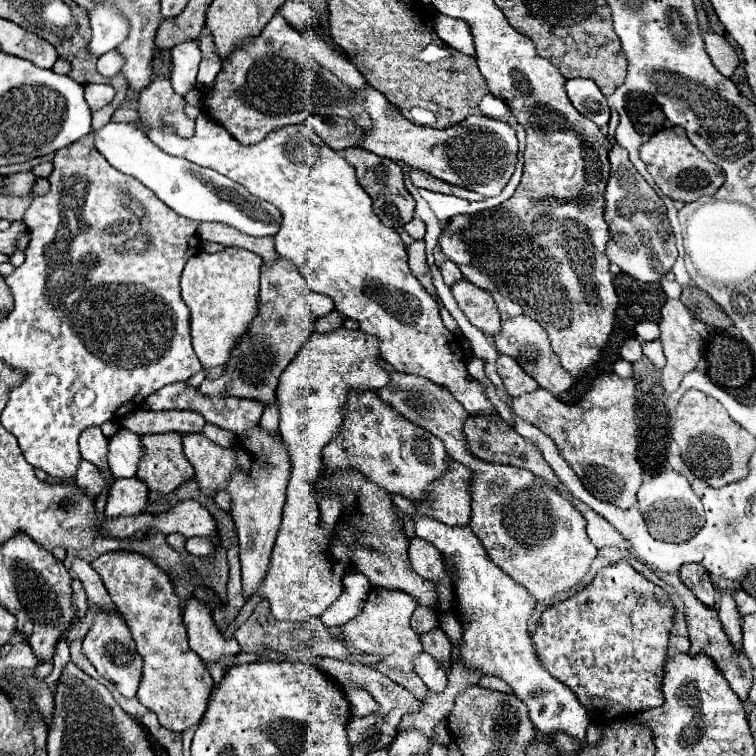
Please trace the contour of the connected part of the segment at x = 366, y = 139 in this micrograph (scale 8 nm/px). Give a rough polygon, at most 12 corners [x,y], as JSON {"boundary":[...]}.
{"boundary":[[317,38],[311,56],[365,98],[361,148],[481,196],[515,172],[509,122],[445,130],[387,114],[387,98]]}

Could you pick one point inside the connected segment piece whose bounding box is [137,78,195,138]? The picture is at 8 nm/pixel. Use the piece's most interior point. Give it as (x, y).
(158, 104)

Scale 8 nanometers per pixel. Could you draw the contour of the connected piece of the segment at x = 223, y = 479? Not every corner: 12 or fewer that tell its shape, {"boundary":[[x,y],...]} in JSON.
{"boundary":[[185,434],[183,452],[203,496],[235,472],[235,448]]}

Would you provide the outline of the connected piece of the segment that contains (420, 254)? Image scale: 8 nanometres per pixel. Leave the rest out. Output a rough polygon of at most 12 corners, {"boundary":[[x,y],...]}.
{"boundary":[[425,242],[407,248],[411,270],[437,302],[431,272],[425,262]]}

